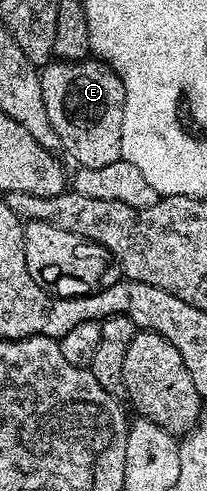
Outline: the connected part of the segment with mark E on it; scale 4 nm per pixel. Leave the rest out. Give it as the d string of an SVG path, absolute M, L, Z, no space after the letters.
M89 58L87 60L61 60L53 59L39 69L40 85L42 86L42 102L46 105L46 114L50 117L50 126L54 126L55 132L60 139L60 148L68 151L68 156L81 168L97 168L98 166L110 166L110 162L118 162L122 159L122 114L126 110L126 88L122 86L122 78L110 65L105 64L99 58Z

